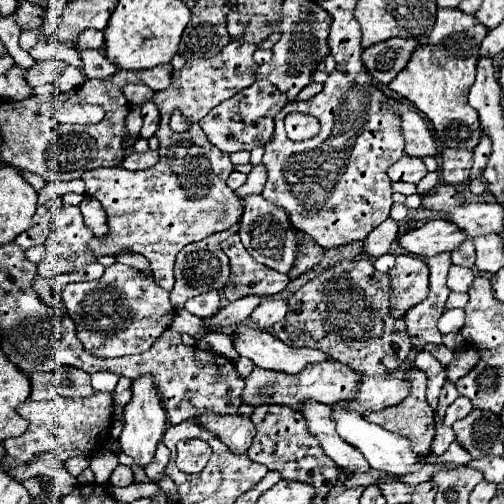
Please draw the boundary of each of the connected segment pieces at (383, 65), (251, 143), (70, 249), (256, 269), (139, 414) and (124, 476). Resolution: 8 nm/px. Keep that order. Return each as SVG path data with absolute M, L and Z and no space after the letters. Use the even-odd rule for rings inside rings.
M394 37L392 41L382 41L380 45L372 45L364 49L362 61L370 75L378 83L390 83L408 63L412 51L418 47L416 39L398 39Z
M256 81L248 89L240 91L236 97L224 101L216 109L212 109L200 121L200 127L204 129L208 141L224 153L252 151L254 147L264 147L272 139L274 117L280 113L280 109L284 105L288 105L288 97L280 89L276 89L268 81Z
M64 205L50 225L52 233L46 239L46 255L38 265L38 273L54 277L68 269L78 269L96 257L88 249L92 233L82 221L78 205Z
M236 233L222 241L220 247L230 259L230 277L222 289L228 301L236 301L248 295L274 297L282 293L290 283L284 273L276 273L274 269L268 269L258 261L252 261Z
M140 375L132 381L130 385L132 389L132 399L130 403L124 407L124 427L120 433L120 447L126 455L130 455L140 467L148 465L156 453L156 445L160 443L162 435L164 435L164 425L166 425L166 413L162 409L160 397L158 397L158 389L154 385L154 377L152 375Z
M118 465L110 477L110 483L114 487L126 487L134 481L134 475L132 475L132 469L130 467L124 467L124 465Z

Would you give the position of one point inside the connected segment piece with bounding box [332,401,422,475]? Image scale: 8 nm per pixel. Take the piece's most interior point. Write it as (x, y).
(385, 451)

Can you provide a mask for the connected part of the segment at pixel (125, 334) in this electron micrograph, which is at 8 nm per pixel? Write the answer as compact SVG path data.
M114 263L104 269L98 281L66 285L58 297L64 301L72 321L76 323L78 339L84 349L98 357L122 357L144 353L170 327L176 311L170 305L168 291L160 289L152 275Z

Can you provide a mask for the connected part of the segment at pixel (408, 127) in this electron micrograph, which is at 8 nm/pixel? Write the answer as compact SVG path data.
M398 101L394 109L402 117L402 133L406 139L404 153L408 157L428 157L428 155L436 157L438 155L436 141L432 139L432 133L424 123L424 119L402 101Z

